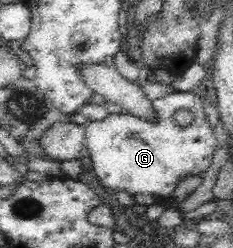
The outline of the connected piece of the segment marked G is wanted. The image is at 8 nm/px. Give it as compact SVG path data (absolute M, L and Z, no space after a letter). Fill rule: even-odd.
M171 92L153 101L154 116L141 118L129 112L109 114L105 119L85 124L85 147L89 151L91 165L99 184L114 194L127 193L130 196L151 195L156 201L171 200L184 178L205 178L213 164L213 155L217 149L217 133L211 126L207 113L202 105L202 98L193 92ZM187 107L195 114L192 124L181 128L173 122L171 115L176 109Z

